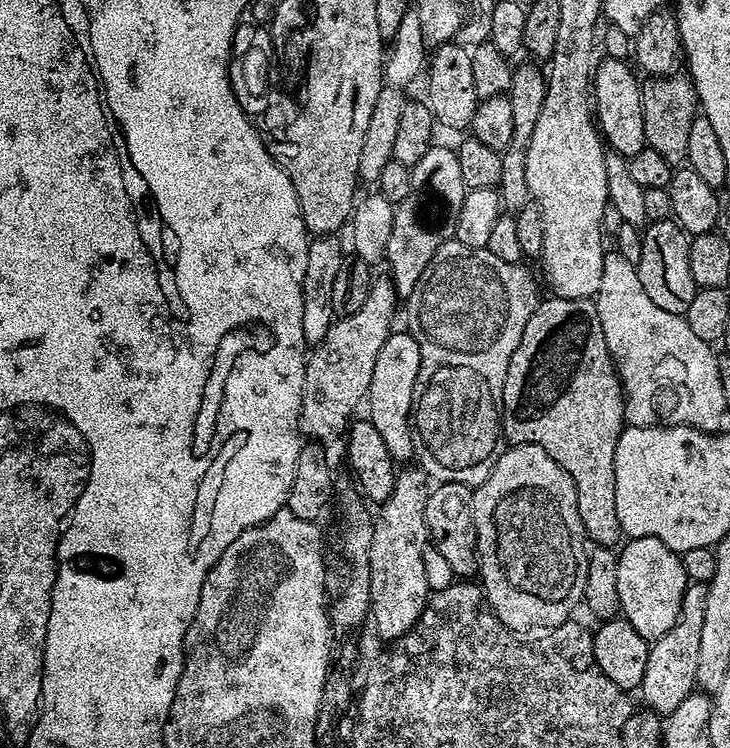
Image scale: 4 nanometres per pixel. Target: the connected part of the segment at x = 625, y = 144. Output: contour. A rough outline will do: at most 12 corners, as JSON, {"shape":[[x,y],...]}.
{"shape":[[601,59],[590,85],[605,145],[646,147],[642,80],[628,60]]}

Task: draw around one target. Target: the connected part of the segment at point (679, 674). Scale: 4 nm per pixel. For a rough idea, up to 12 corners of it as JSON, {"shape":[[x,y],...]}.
{"shape":[[689,583],[678,622],[648,649],[638,692],[678,710],[697,687],[707,587]]}

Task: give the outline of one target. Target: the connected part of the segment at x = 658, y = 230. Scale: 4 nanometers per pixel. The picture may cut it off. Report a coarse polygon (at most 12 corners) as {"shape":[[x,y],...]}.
{"shape":[[669,218],[643,229],[638,282],[684,316],[698,287],[691,239]]}

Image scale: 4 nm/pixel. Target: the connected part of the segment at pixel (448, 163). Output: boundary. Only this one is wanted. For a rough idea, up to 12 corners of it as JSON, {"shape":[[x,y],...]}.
{"shape":[[456,148],[411,165],[387,275],[407,298],[456,235],[466,191]]}

